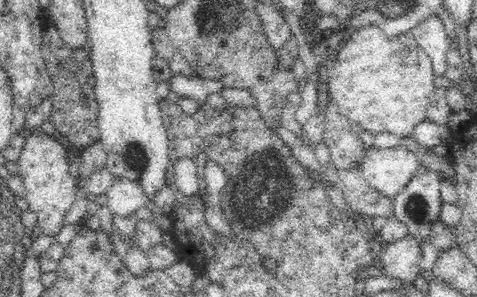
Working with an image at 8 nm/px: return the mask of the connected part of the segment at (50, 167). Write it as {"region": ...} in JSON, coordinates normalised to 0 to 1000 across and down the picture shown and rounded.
{"region":[[[86,438],[71,441],[52,465],[50,492],[42,508],[42,529],[34,552],[38,586],[48,596],[59,704],[78,727],[78,761],[94,795],[117,798],[134,751],[136,721],[157,673],[159,609],[145,579],[149,539],[157,532],[151,502],[122,461],[122,455],[99,455]]]}

